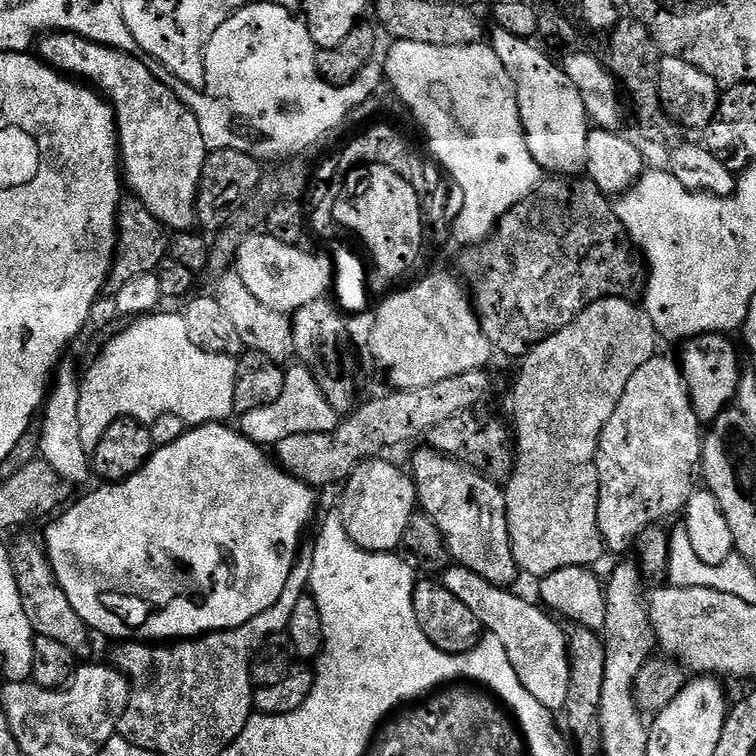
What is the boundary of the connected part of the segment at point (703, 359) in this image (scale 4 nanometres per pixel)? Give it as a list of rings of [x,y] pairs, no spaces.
[[[722,332],[694,336],[683,345],[684,353],[678,356],[684,380],[688,383],[688,393],[692,395],[692,405],[702,422],[717,420],[736,400],[742,367],[735,346],[728,340],[731,339]]]

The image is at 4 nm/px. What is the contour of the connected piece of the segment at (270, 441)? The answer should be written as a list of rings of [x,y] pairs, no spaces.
[[[307,366],[299,367],[289,367],[285,371],[282,395],[275,402],[270,402],[270,406],[239,413],[238,431],[246,439],[261,446],[275,446],[282,438],[290,438],[290,434],[334,431],[338,423],[338,413],[324,397],[324,391],[316,380],[316,373]]]

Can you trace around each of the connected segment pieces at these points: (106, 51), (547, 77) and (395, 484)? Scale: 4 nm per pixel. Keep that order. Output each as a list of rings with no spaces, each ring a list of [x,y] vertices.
[[[53,32],[45,35],[39,41],[39,59],[45,64],[63,72],[69,78],[75,78],[80,82],[87,82],[97,92],[103,94],[111,104],[116,115],[116,138],[120,142],[120,162],[122,176],[130,187],[131,195],[137,196],[158,218],[165,229],[172,232],[189,231],[197,223],[196,198],[200,190],[202,178],[202,166],[206,162],[209,149],[202,138],[202,130],[198,126],[198,118],[193,114],[187,104],[183,104],[170,90],[170,86],[164,84],[163,79],[152,73],[145,59],[140,56],[131,56],[125,52],[119,52],[113,48],[107,48],[101,44],[90,42],[81,36],[75,36],[72,32]]]
[[[493,27],[490,32],[490,46],[494,54],[498,54],[498,62],[506,66],[506,74],[510,74],[516,87],[520,124],[534,162],[553,177],[579,177],[585,171],[586,138],[590,131],[588,107],[563,67],[559,63],[552,64],[553,57],[532,43],[531,39],[523,40],[510,34],[510,30]]]
[[[388,458],[365,460],[350,473],[342,491],[344,501],[338,505],[338,511],[344,519],[346,534],[367,552],[395,553],[403,545],[410,518],[418,510],[416,483],[411,475],[391,464]]]

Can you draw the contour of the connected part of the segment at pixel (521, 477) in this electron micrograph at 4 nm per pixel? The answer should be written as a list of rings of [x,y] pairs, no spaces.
[[[611,296],[594,302],[550,338],[538,342],[519,361],[520,374],[512,388],[512,420],[516,462],[512,477],[503,485],[506,502],[506,522],[512,539],[516,567],[533,578],[554,574],[566,566],[587,568],[606,553],[606,545],[598,530],[598,466],[596,451],[602,430],[610,422],[610,414],[618,407],[622,390],[630,382],[638,366],[657,355],[658,337],[654,322],[639,303]]]

